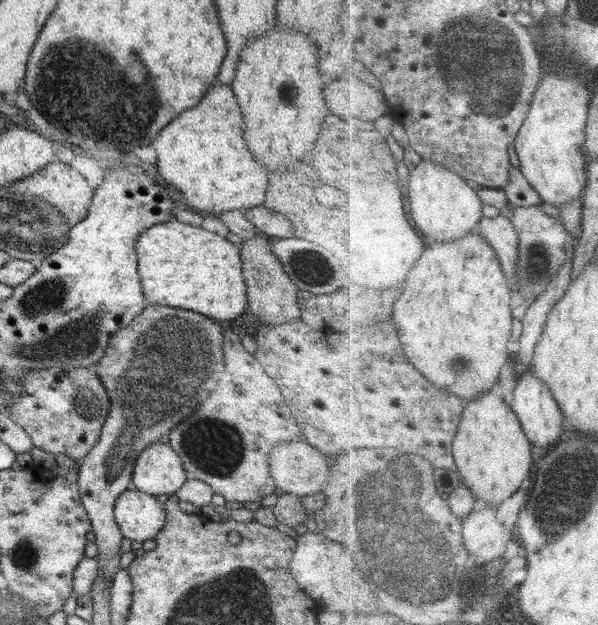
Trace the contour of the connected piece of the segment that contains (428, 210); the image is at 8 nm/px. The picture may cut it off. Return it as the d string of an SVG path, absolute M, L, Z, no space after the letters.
M423 159L411 171L410 200L412 214L418 228L430 238L430 243L462 239L478 231L484 218L484 199L478 193L478 186L468 181L464 175L440 165L436 161Z

